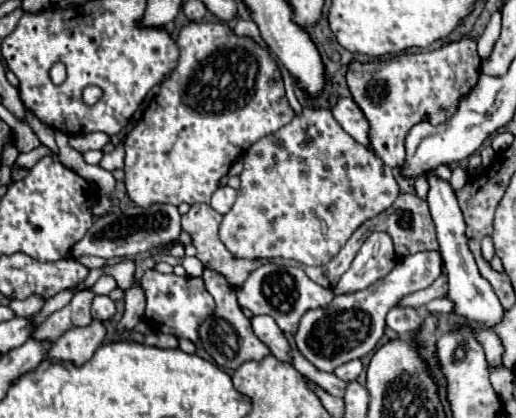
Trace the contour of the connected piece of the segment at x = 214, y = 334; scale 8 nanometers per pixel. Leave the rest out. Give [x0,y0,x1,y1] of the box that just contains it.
[200,270,270,370]

